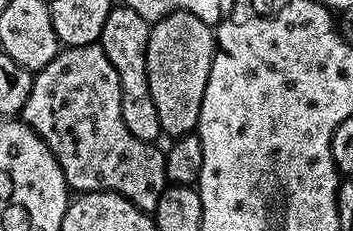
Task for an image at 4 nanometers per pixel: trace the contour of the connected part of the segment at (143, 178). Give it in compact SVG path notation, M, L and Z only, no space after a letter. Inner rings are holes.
M100 43L83 47L65 47L57 52L47 67L36 70L33 75L31 96L19 114L20 120L34 129L47 143L55 155L70 190L82 193L117 193L127 198L144 213L152 214L163 191L167 188L165 179L164 152L152 141L140 141L127 131L123 123L119 71L111 67L111 59Z

